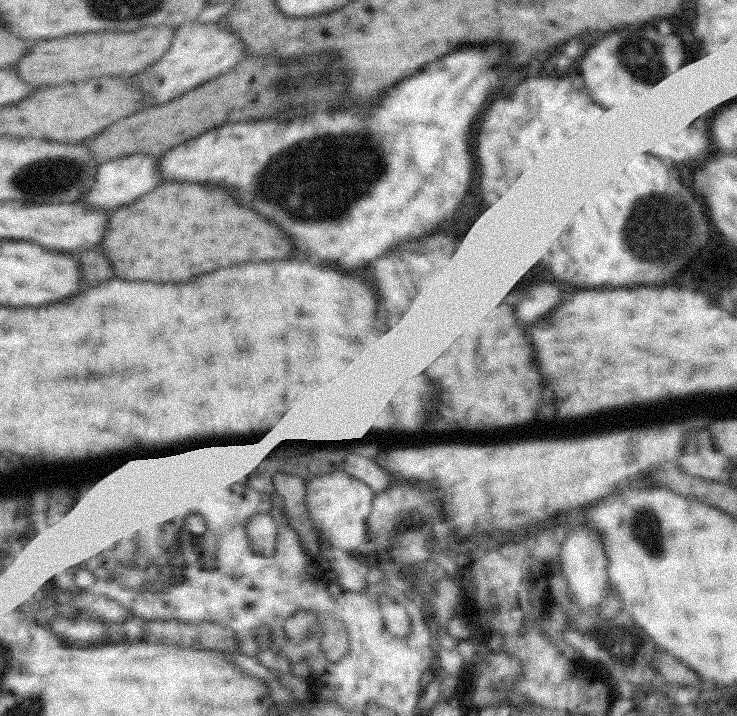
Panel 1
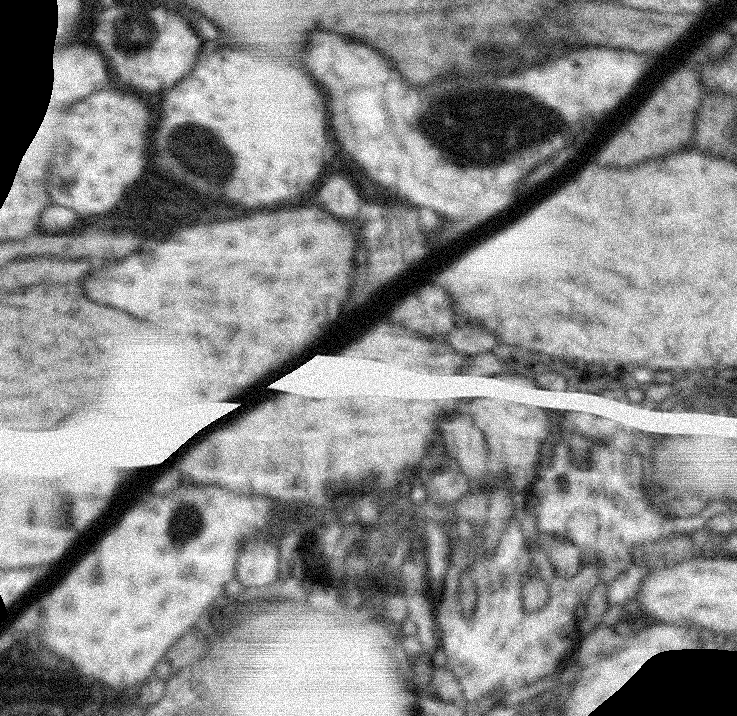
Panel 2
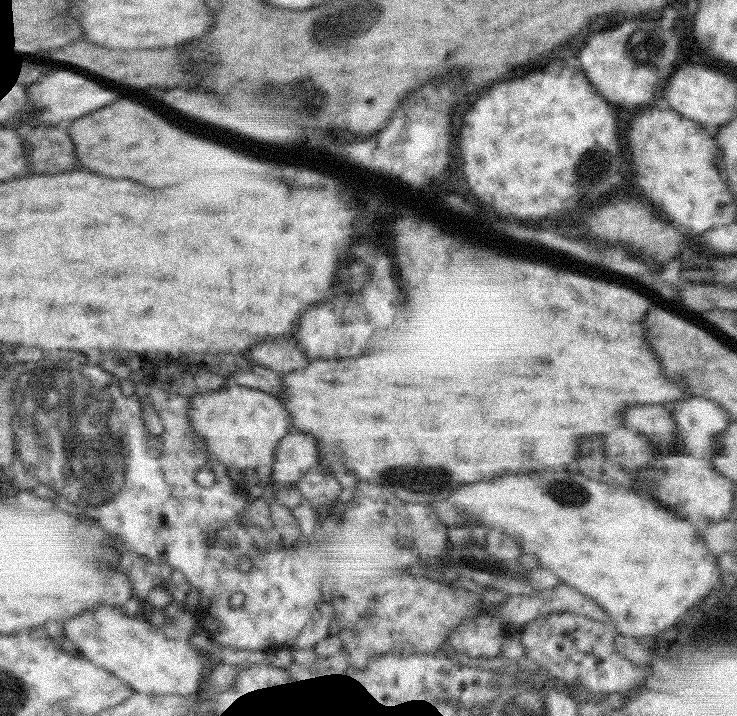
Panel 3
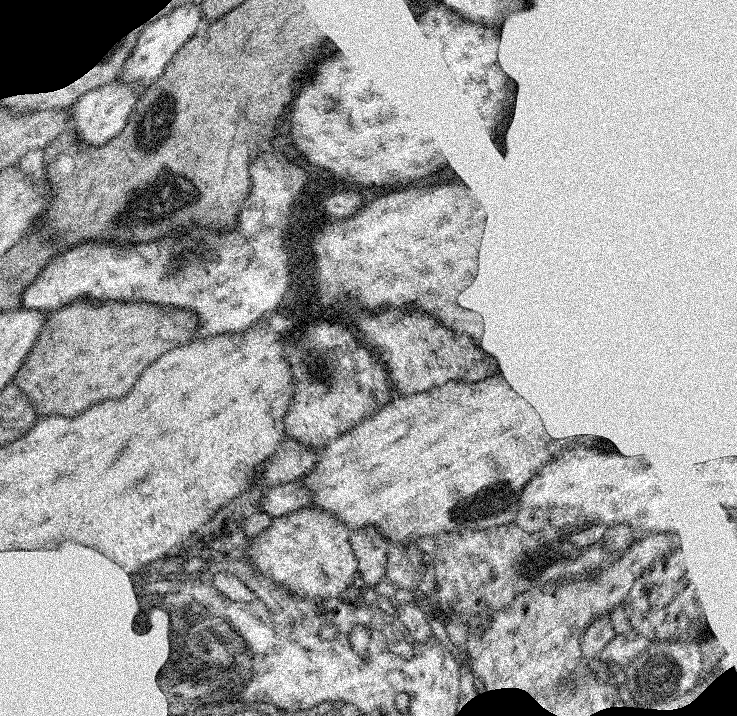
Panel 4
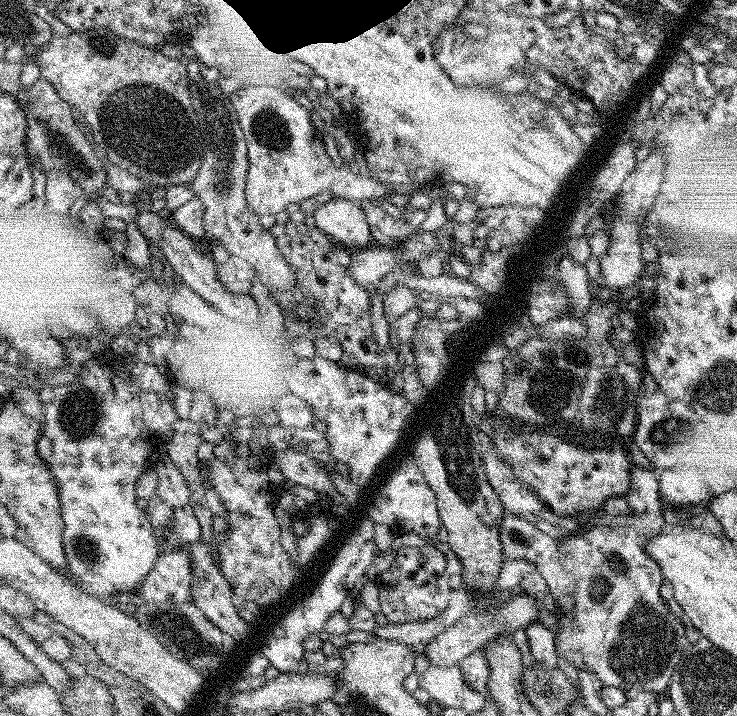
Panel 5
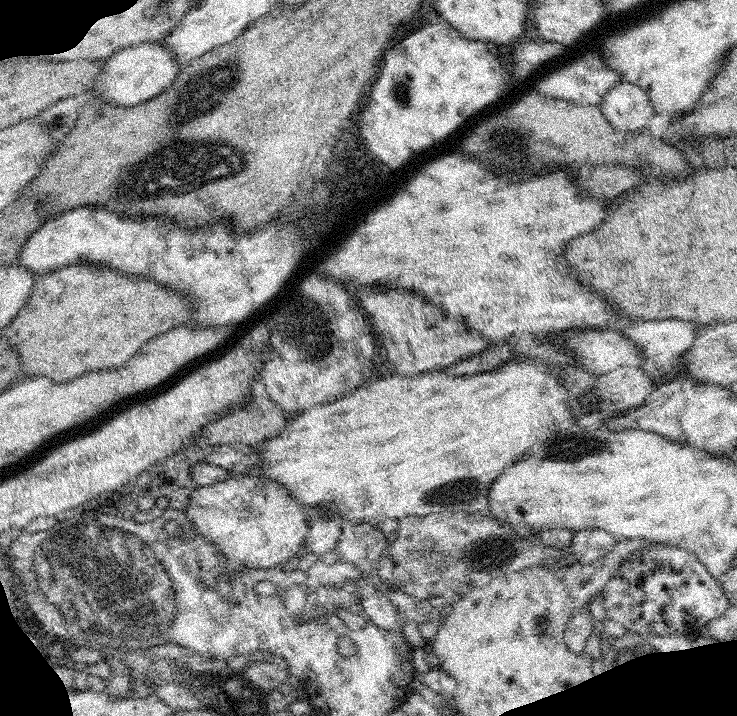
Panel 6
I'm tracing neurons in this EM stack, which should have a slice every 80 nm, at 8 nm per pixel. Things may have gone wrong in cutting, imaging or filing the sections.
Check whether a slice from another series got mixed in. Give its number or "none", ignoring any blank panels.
5

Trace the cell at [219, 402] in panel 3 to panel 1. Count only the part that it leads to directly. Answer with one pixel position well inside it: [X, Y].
[341, 506]

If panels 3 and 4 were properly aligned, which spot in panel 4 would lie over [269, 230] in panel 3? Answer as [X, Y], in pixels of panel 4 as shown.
[233, 367]

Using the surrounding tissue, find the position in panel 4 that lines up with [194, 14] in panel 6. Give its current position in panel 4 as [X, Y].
[126, 62]

